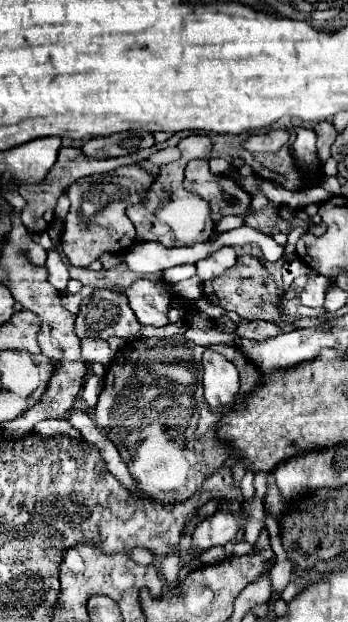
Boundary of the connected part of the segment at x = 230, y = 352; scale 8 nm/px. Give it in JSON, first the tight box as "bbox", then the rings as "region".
{"bbox":[95,335,261,503],"region":[[[183,335],[151,337],[151,339],[135,339],[135,341],[129,341],[121,351],[115,353],[115,357],[113,357],[113,361],[111,361],[111,365],[109,365],[109,371],[107,371],[107,375],[105,375],[105,379],[103,379],[103,391],[101,391],[99,401],[97,401],[97,407],[95,407],[95,423],[97,423],[97,429],[99,429],[103,435],[107,435],[107,437],[115,443],[115,447],[119,449],[123,461],[125,461],[127,467],[129,467],[131,477],[133,477],[135,483],[137,483],[137,493],[139,493],[141,497],[151,499],[151,501],[161,501],[161,503],[183,503],[183,501],[187,501],[187,499],[201,487],[201,483],[205,481],[205,477],[211,475],[215,469],[219,469],[219,467],[223,465],[223,461],[227,459],[229,449],[227,449],[221,441],[217,441],[217,437],[215,437],[215,423],[217,423],[219,415],[215,415],[215,413],[209,409],[209,403],[203,399],[203,365],[201,365],[201,359],[203,359],[205,349],[213,349],[213,351],[221,353],[221,355],[225,355],[227,359],[231,359],[231,361],[237,365],[239,379],[241,379],[241,399],[245,399],[245,395],[247,395],[253,387],[259,385],[261,373],[259,373],[259,369],[245,357],[243,351],[239,351],[239,349],[235,349],[235,347],[231,347],[231,345],[209,345],[209,347],[203,347],[203,345],[197,345],[197,343],[187,341]]]}

